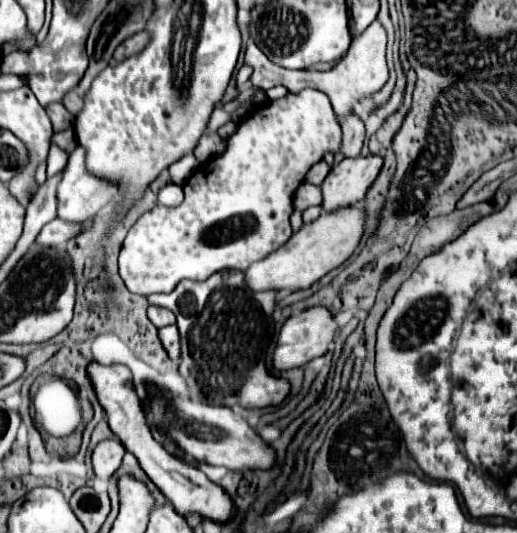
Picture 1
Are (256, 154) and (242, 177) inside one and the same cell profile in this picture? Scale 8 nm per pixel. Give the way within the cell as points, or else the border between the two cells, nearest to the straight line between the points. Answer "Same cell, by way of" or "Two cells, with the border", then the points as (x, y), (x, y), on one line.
Same cell, by way of (248, 174)

